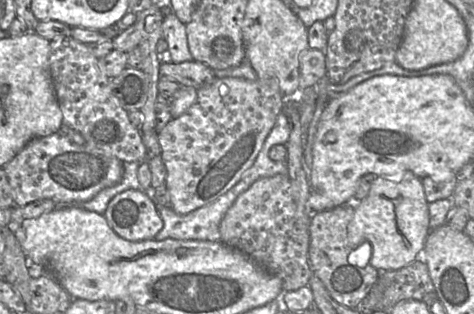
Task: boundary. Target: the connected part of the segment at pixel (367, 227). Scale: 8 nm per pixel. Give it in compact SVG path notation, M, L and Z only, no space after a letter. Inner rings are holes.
M405 171L395 180L375 177L368 196L355 208L347 236L353 250L363 243L370 244L368 262L376 270L394 271L415 261L429 232L428 202L422 181L411 171Z

